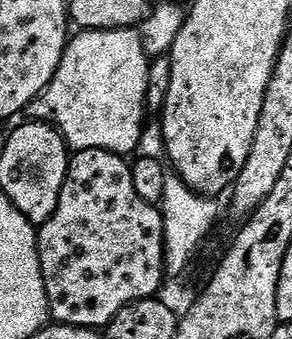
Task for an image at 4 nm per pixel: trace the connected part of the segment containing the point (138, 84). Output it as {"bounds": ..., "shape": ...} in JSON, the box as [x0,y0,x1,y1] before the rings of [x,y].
{"bounds":[22,29,150,156],"shape":[[[118,29],[117,31],[85,31],[73,34],[68,40],[68,48],[64,50],[62,61],[58,65],[58,73],[54,73],[54,81],[50,81],[50,85],[46,90],[34,101],[30,101],[30,105],[26,105],[26,109],[22,113],[23,118],[30,123],[49,123],[54,127],[57,133],[64,138],[65,143],[73,152],[85,151],[86,149],[102,149],[109,151],[115,155],[131,156],[131,151],[135,152],[140,145],[140,138],[146,126],[146,112],[148,111],[148,98],[146,97],[146,89],[148,88],[148,69],[150,66],[150,57],[142,49],[142,41],[140,40],[140,32],[136,29]]]}

